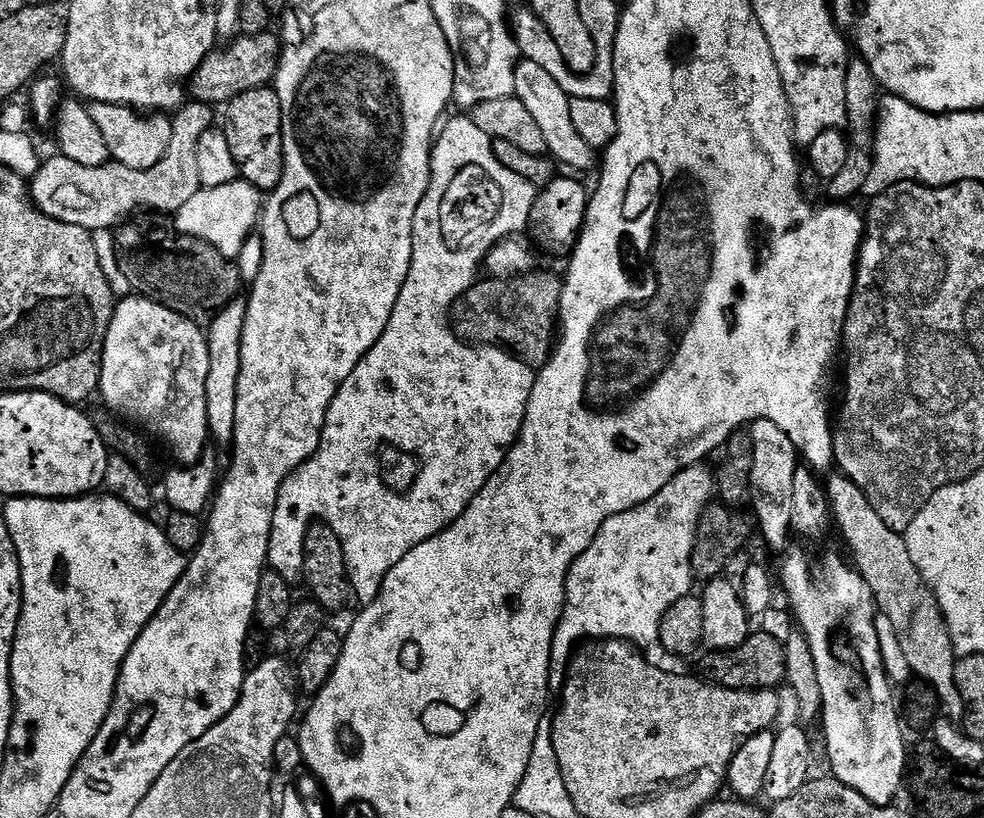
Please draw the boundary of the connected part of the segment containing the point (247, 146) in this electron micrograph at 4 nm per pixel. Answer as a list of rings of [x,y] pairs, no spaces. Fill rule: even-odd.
[[[265,86],[245,90],[226,105],[226,131],[240,176],[261,193],[271,193],[284,173],[284,139],[282,138],[282,106],[275,87]]]

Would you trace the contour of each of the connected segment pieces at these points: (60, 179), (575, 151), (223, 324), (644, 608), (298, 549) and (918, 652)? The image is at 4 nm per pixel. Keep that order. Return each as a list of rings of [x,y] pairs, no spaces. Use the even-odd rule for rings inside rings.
[[[185,103],[172,120],[172,137],[166,154],[152,168],[141,172],[133,172],[115,162],[102,166],[82,166],[82,162],[74,162],[59,154],[53,155],[53,160],[45,159],[36,176],[30,180],[32,203],[43,205],[47,213],[75,221],[76,226],[89,230],[115,229],[132,218],[127,216],[134,215],[139,208],[175,214],[201,190],[198,178],[198,142],[202,142],[202,134],[213,127],[212,112],[214,108],[211,104]]]
[[[521,59],[515,70],[515,92],[516,98],[522,102],[526,110],[533,115],[534,122],[542,129],[542,136],[546,140],[548,152],[553,159],[559,160],[582,172],[597,167],[598,154],[581,136],[577,133],[570,118],[571,97],[562,90],[558,82],[551,78],[546,70],[538,62],[530,62]]]
[[[237,298],[216,316],[206,328],[208,349],[210,350],[210,374],[206,378],[206,406],[208,407],[208,431],[224,442],[231,441],[236,426],[238,406],[238,374],[242,370],[242,332],[246,322],[248,305]]]
[[[699,464],[694,467],[683,468],[679,474],[675,476],[666,486],[662,488],[652,498],[646,502],[639,504],[639,506],[624,511],[622,514],[615,515],[610,518],[605,524],[600,527],[598,534],[594,538],[594,542],[588,549],[582,553],[580,557],[572,564],[571,570],[568,572],[568,581],[564,584],[565,606],[564,613],[560,615],[560,625],[556,628],[554,634],[554,642],[552,643],[552,662],[553,667],[552,677],[548,679],[549,689],[556,690],[561,687],[560,679],[563,678],[564,672],[560,669],[560,664],[564,664],[572,656],[572,647],[575,646],[579,640],[600,640],[599,642],[611,642],[613,640],[622,640],[631,642],[633,645],[641,646],[640,644],[655,645],[660,638],[660,627],[662,626],[662,618],[666,618],[666,610],[670,610],[670,606],[674,606],[674,602],[678,602],[678,598],[691,595],[694,585],[694,573],[692,570],[692,557],[696,550],[696,529],[700,526],[700,518],[704,514],[704,509],[709,507],[711,503],[712,494],[716,492],[716,478],[706,468],[707,465]]]
[[[456,115],[460,116],[454,117],[448,125],[445,123],[439,129],[432,145],[430,186],[414,214],[412,261],[410,270],[406,274],[406,282],[398,294],[398,302],[394,302],[394,314],[390,314],[390,322],[382,338],[378,338],[376,345],[364,355],[363,360],[358,362],[350,378],[342,382],[338,394],[330,402],[318,450],[305,464],[301,464],[295,472],[290,473],[286,482],[280,487],[280,497],[276,503],[276,517],[272,523],[268,564],[271,571],[282,574],[282,578],[290,582],[301,579],[304,570],[304,543],[309,528],[314,522],[330,525],[343,544],[350,586],[355,597],[357,594],[361,605],[374,602],[380,589],[384,587],[386,574],[390,574],[390,570],[394,570],[394,566],[398,566],[398,562],[402,562],[402,558],[406,558],[406,554],[410,554],[414,546],[426,542],[426,538],[434,538],[439,532],[451,526],[468,509],[470,502],[482,491],[486,482],[490,482],[490,478],[500,469],[502,462],[508,457],[508,451],[514,447],[516,439],[520,436],[520,428],[524,425],[524,415],[532,393],[533,369],[523,364],[511,351],[499,346],[473,346],[461,340],[450,323],[457,300],[465,296],[477,283],[481,275],[479,272],[482,272],[482,265],[487,261],[489,250],[500,241],[515,237],[527,229],[528,219],[538,195],[537,189],[530,182],[526,182],[526,178],[518,178],[514,170],[508,170],[506,166],[502,166],[502,162],[498,162],[492,149],[492,137],[482,134],[482,130],[478,130],[478,126],[474,126],[474,122],[467,115]]]
[[[835,475],[826,482],[828,502],[832,506],[835,527],[840,527],[845,540],[852,547],[851,559],[856,571],[870,586],[879,614],[894,622],[896,634],[910,661],[913,677],[921,676],[924,684],[934,689],[939,707],[948,720],[963,721],[964,703],[956,685],[956,648],[952,645],[948,623],[944,621],[936,596],[925,584],[918,566],[914,566],[914,558],[910,558],[907,539],[886,526],[865,489],[857,486],[849,476]]]

